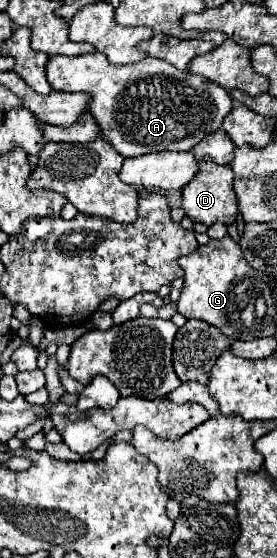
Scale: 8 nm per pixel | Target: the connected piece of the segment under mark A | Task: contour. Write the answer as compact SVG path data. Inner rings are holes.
M100 52L76 58L52 56L46 76L54 90L92 94L88 110L96 116L104 138L124 158L160 150L192 150L204 136L222 128L234 102L226 88L192 72L180 72L158 58L144 58L128 66L112 66Z

